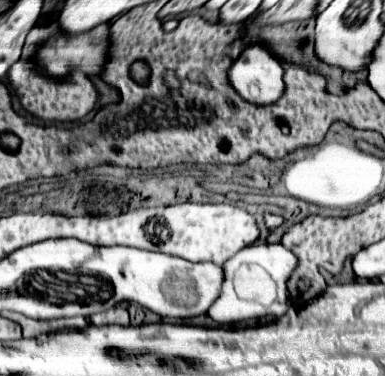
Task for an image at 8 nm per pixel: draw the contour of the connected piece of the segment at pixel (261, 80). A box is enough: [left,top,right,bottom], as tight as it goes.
[230,46,284,104]

